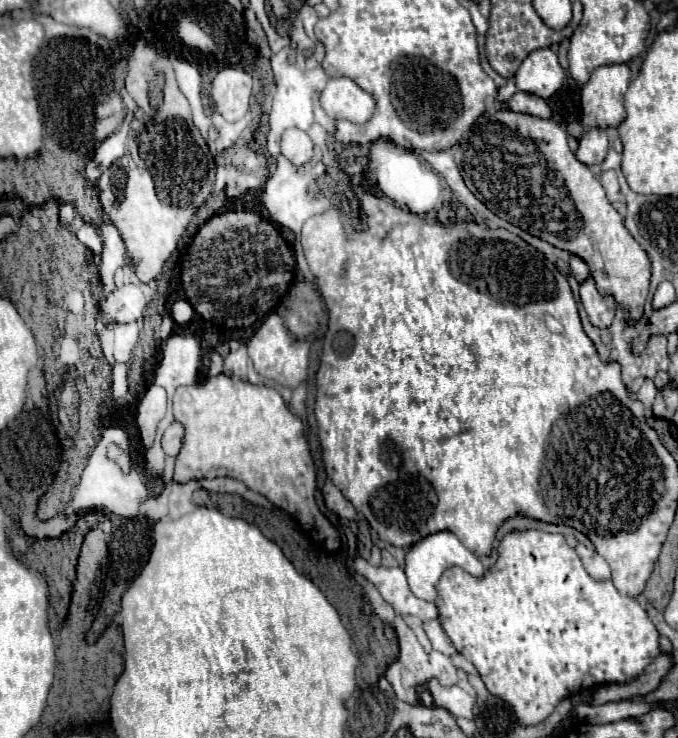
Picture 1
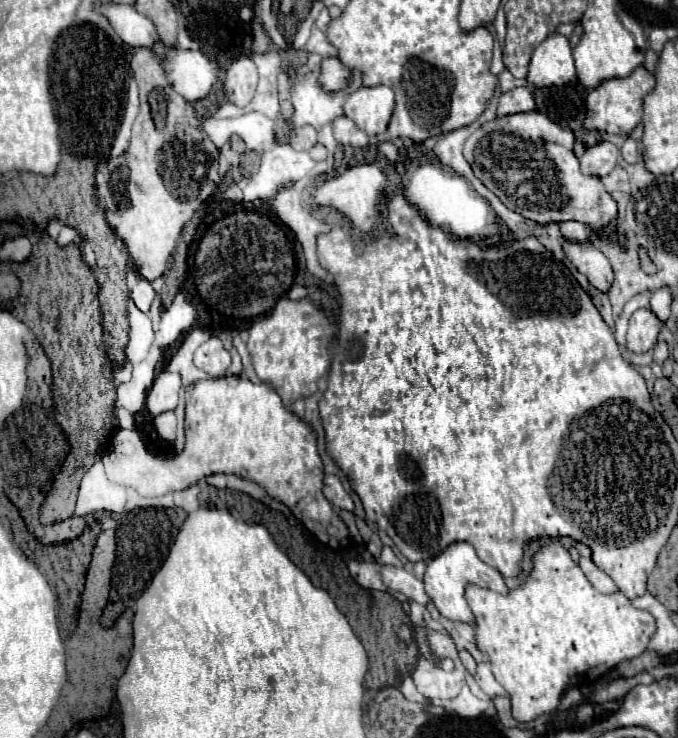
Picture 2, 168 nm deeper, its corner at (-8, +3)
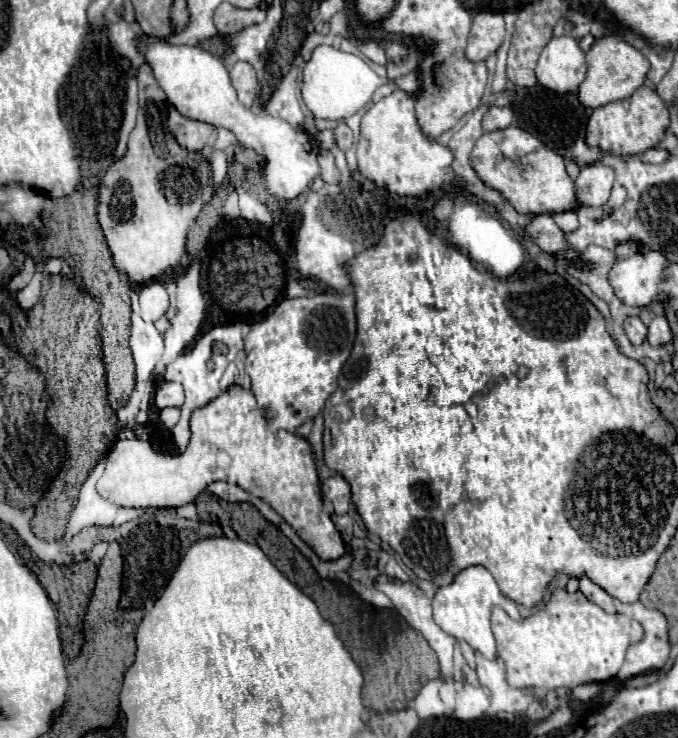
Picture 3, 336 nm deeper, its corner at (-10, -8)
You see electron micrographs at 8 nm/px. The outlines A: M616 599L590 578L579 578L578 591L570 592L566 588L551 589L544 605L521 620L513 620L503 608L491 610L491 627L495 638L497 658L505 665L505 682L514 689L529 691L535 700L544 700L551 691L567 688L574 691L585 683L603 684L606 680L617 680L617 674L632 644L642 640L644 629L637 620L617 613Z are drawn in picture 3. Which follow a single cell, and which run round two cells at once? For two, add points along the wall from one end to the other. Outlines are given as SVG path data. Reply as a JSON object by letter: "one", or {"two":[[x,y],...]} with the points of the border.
{"A":{"two":[[579,588],[597,605],[609,613],[616,613]]}}

